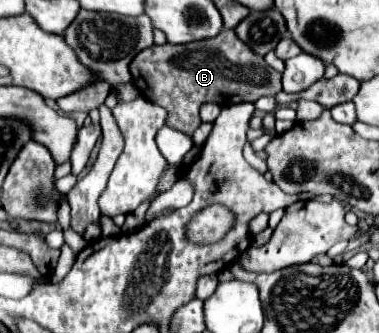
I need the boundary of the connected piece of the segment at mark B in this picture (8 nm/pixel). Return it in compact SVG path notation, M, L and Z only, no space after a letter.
M223 29L207 41L153 45L143 49L131 61L129 69L139 93L169 111L167 125L189 137L201 125L199 109L203 103L217 103L221 107L243 101L255 103L259 97L275 95L281 89L281 75L271 69L263 57L255 55L231 29Z

